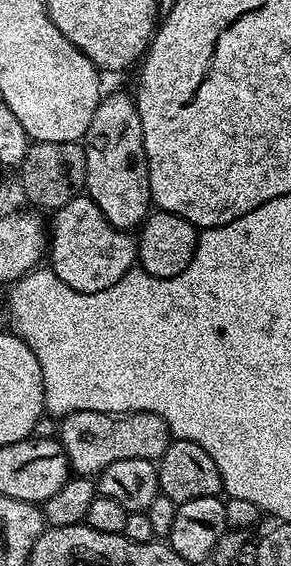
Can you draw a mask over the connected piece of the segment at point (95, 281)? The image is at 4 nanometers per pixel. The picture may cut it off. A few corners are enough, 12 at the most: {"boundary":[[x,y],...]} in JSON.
{"boundary":[[88,195],[56,209],[47,264],[71,290],[107,290],[136,239]]}

